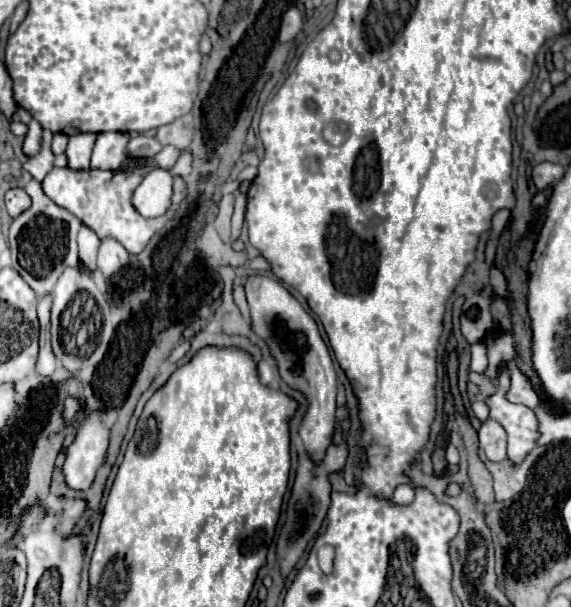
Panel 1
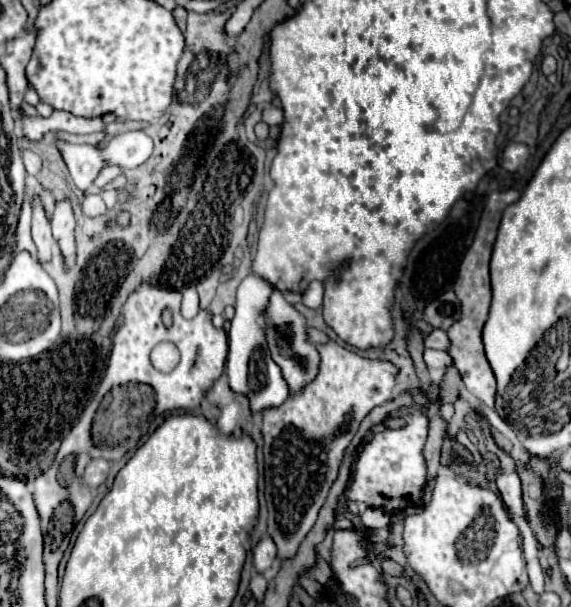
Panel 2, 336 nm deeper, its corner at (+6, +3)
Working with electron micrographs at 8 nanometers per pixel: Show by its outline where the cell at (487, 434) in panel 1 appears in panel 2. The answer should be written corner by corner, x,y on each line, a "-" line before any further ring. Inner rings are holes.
516,471
510,473
502,473
496,481
498,491
502,493
504,503
508,505
508,509
516,515
524,515
524,501
522,501
522,489
520,489
520,477

